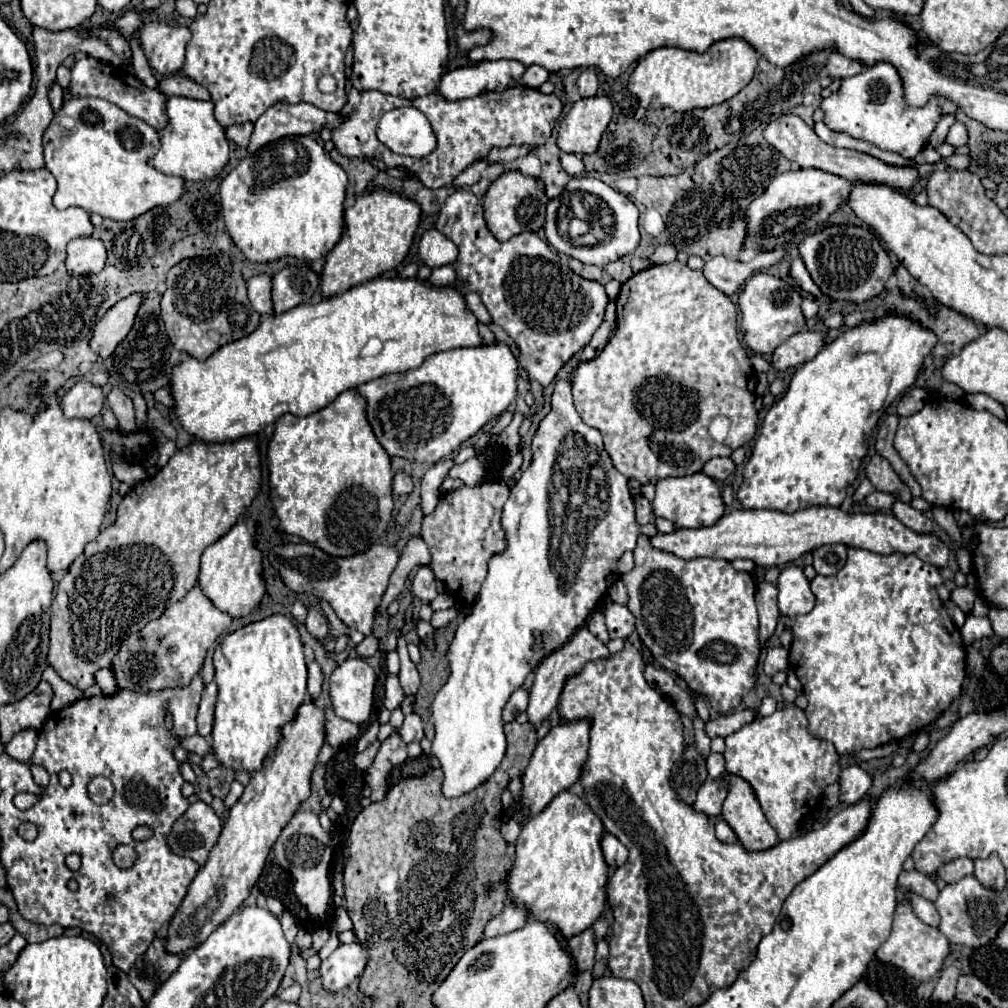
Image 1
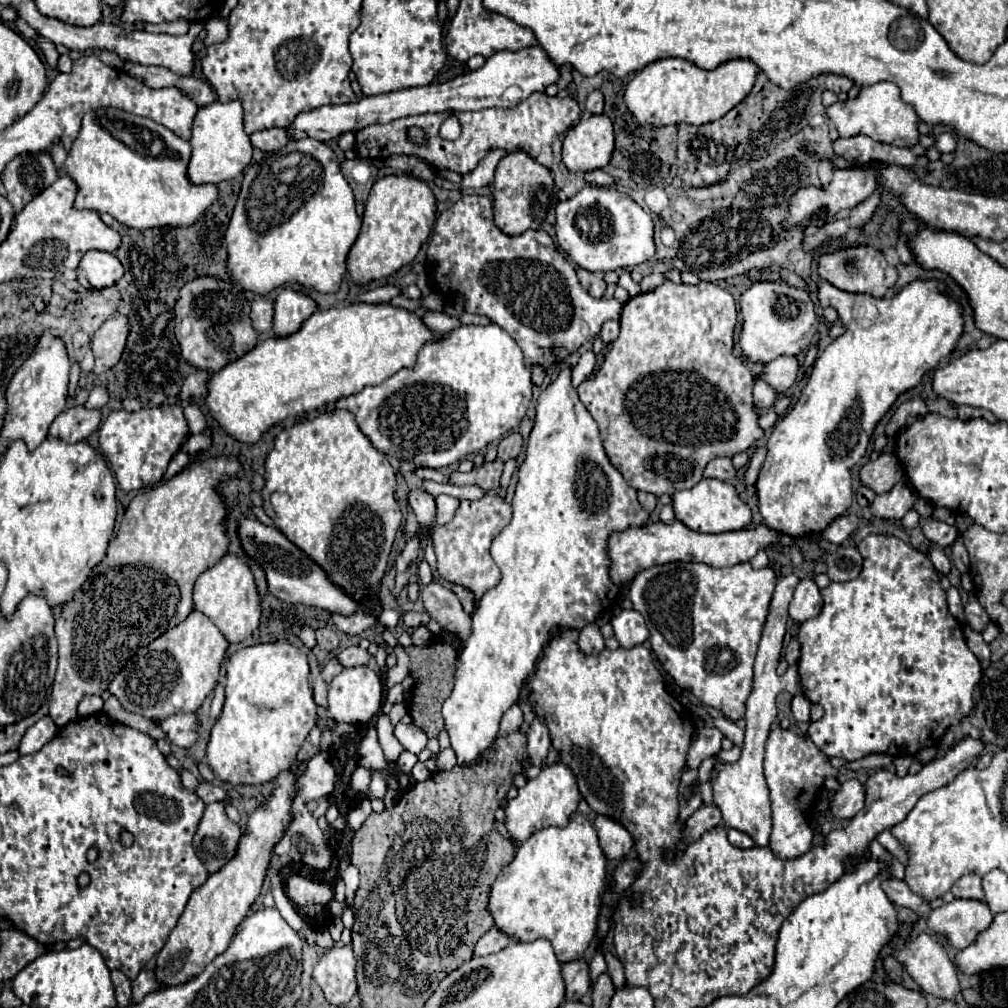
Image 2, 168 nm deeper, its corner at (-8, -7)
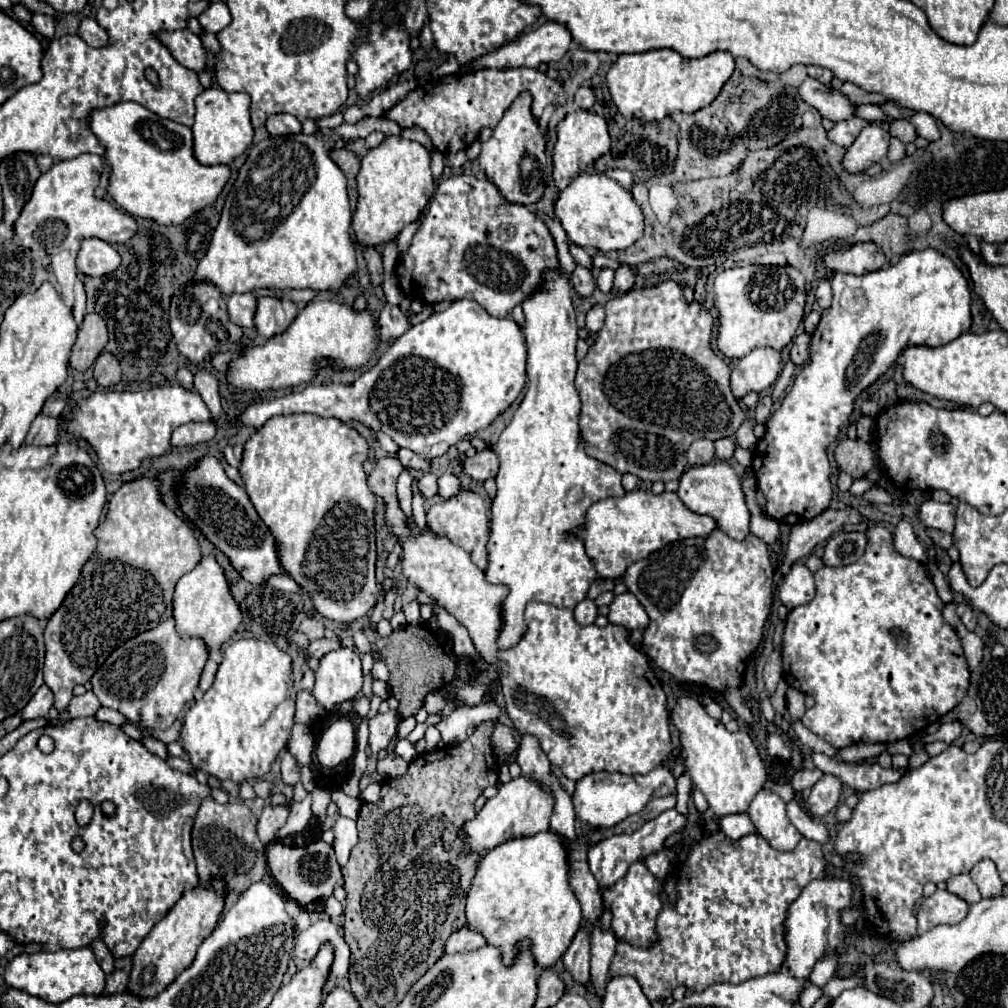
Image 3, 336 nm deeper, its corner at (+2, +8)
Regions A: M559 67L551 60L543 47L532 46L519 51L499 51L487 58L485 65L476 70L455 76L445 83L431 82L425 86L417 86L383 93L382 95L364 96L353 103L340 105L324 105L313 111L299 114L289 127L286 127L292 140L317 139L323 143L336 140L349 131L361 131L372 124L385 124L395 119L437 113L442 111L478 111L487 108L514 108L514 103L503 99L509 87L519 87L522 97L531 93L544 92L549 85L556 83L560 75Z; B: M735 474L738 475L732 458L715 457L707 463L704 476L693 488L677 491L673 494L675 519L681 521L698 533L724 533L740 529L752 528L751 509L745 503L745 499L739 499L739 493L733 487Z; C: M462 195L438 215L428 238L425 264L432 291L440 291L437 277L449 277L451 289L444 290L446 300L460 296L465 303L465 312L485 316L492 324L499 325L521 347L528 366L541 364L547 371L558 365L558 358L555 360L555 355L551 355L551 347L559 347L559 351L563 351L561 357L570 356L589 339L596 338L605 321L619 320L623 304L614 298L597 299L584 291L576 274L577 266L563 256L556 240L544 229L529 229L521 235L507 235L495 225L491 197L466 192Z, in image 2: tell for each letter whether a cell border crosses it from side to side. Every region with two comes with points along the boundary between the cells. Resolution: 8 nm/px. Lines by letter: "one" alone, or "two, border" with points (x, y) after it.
A: one
B: two, border (703, 477), (718, 478), (732, 481)
C: one

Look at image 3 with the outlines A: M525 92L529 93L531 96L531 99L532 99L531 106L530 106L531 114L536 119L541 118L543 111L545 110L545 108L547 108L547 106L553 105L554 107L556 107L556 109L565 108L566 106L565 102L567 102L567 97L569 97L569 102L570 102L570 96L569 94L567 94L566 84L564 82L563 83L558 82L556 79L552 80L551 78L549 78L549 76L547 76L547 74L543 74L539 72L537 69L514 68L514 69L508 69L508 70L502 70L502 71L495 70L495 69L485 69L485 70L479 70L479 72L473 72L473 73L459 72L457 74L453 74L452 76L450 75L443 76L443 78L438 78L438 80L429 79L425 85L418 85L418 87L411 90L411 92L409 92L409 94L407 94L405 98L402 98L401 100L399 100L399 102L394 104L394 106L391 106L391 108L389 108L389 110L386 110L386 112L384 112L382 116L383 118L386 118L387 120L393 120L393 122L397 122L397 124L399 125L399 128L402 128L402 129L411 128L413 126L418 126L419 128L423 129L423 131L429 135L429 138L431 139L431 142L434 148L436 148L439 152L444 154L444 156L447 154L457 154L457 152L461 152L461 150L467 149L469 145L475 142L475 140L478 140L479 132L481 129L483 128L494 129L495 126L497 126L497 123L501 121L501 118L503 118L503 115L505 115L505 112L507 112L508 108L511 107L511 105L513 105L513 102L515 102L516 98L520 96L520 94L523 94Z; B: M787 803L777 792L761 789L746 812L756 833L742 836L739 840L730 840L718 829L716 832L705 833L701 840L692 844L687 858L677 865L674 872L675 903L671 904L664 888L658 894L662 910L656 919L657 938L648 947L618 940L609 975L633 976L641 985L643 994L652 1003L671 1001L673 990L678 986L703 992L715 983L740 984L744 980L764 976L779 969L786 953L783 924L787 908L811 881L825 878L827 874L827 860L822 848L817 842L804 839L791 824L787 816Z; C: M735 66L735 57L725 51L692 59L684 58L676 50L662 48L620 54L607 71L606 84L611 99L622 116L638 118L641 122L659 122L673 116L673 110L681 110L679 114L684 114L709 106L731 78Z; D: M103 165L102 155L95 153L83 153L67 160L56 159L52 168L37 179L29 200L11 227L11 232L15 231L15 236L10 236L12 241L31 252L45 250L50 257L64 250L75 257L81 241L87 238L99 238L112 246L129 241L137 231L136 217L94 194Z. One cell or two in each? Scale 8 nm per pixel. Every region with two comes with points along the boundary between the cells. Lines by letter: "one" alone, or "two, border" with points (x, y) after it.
A: one
B: two, border (756, 834), (759, 834), (772, 847), (780, 850), (794, 848), (802, 837)
C: one
D: one

